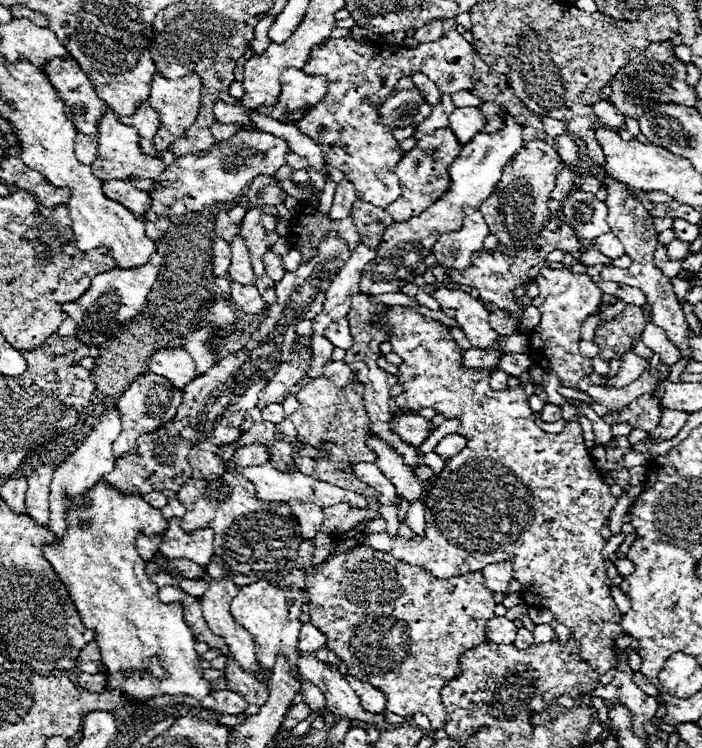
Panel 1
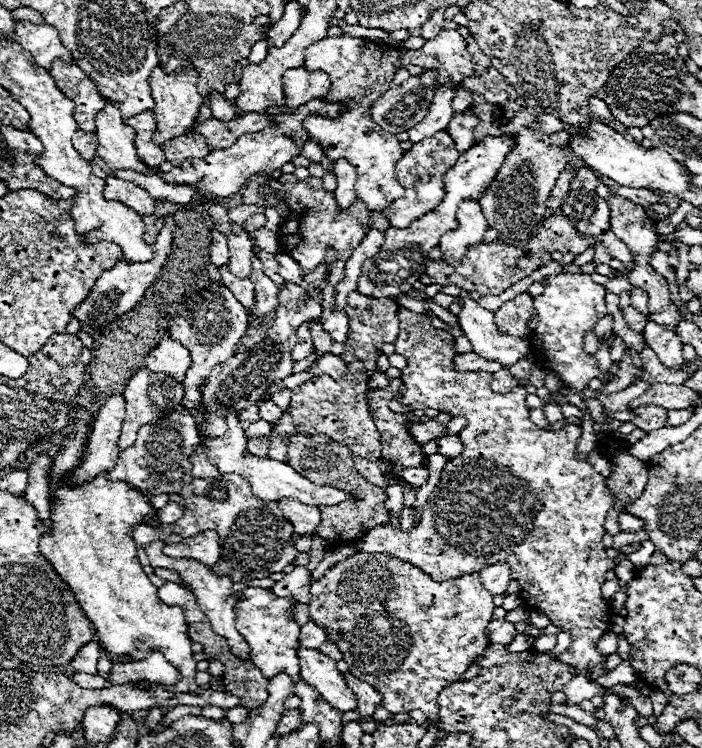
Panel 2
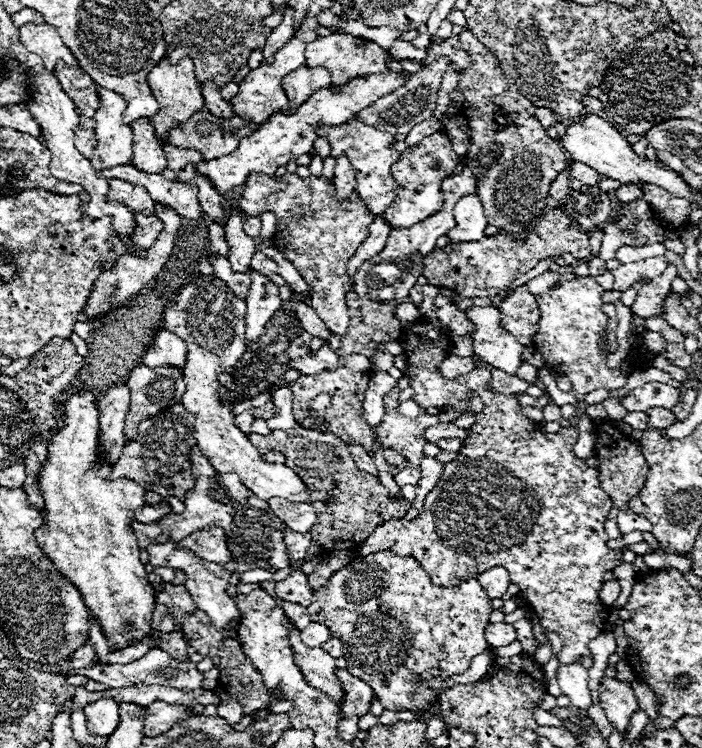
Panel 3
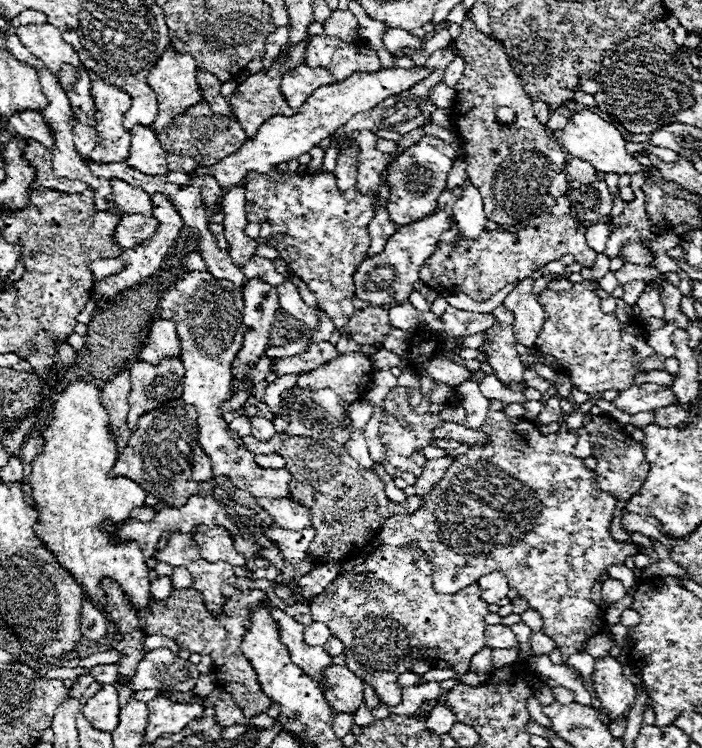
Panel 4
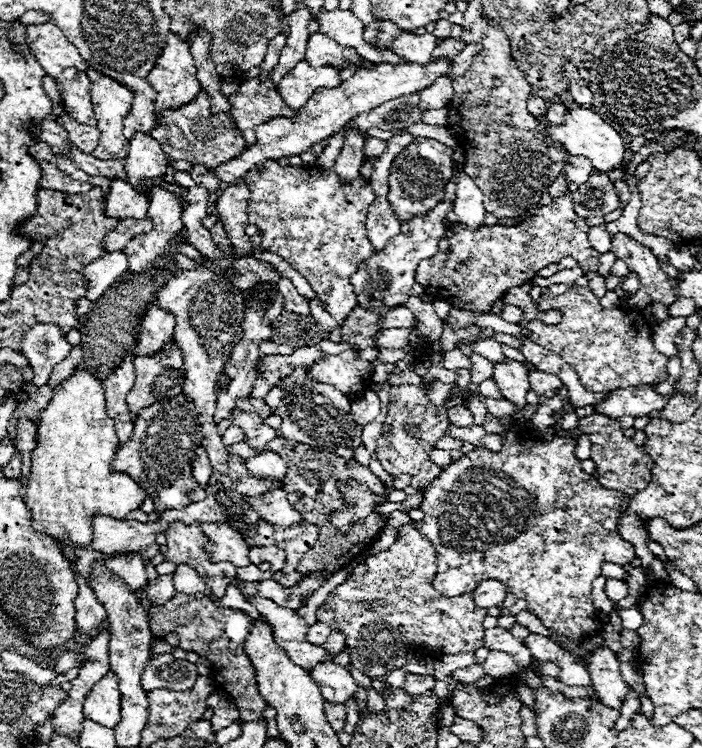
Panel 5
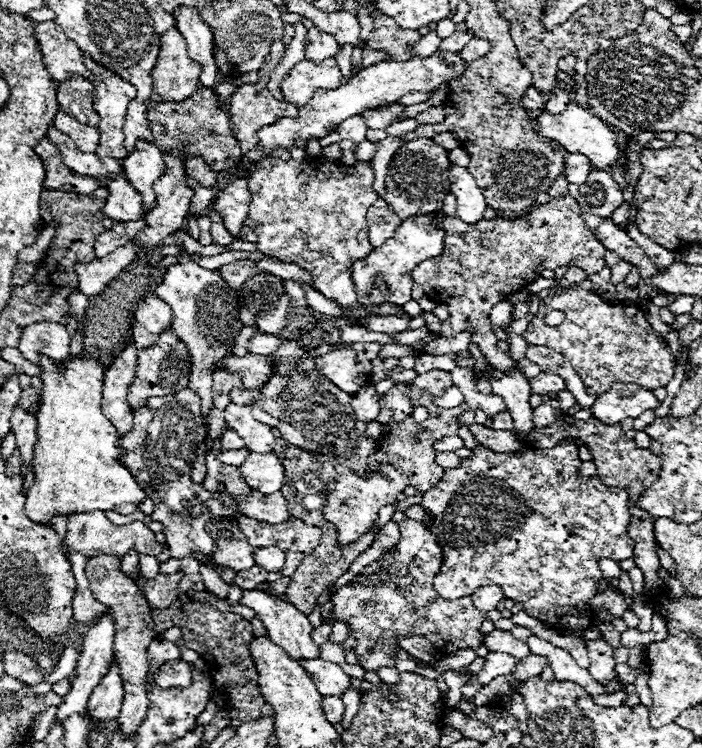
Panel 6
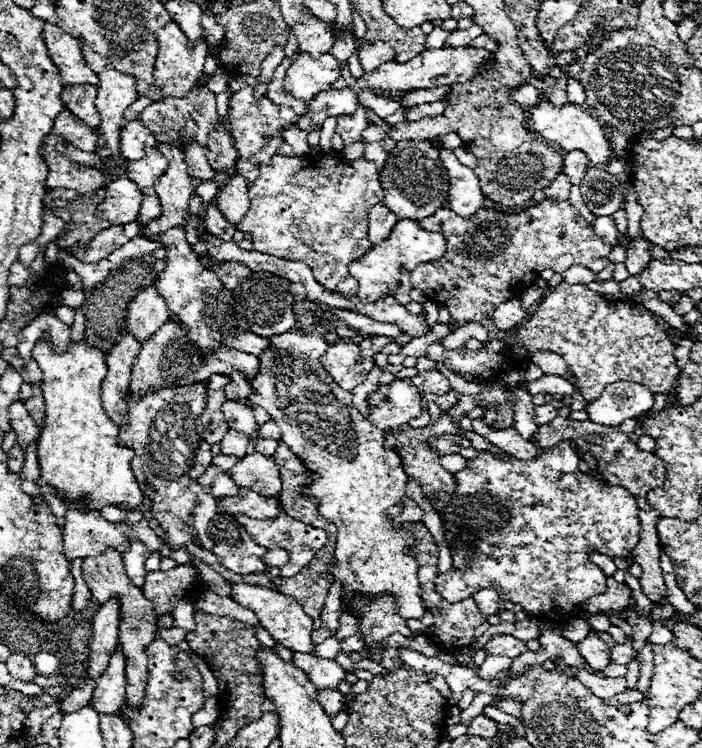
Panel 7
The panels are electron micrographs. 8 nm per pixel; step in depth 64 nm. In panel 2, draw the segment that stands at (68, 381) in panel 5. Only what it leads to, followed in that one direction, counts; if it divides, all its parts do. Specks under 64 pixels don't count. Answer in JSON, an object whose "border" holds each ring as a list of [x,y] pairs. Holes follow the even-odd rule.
{"border":[[[74,406],[72,418],[72,434],[64,438],[60,454],[54,456],[50,468],[50,500],[56,498],[56,502],[50,504],[50,534],[42,534],[40,552],[72,588],[80,608],[96,628],[98,642],[108,654],[132,654],[132,660],[142,660],[158,650],[166,660],[176,664],[184,676],[182,682],[168,688],[172,692],[200,692],[202,688],[194,682],[196,660],[192,658],[192,640],[182,610],[158,602],[156,586],[150,584],[136,556],[132,532],[136,524],[142,524],[142,516],[154,512],[148,498],[122,480],[106,480],[106,472],[82,486],[70,488],[60,484],[60,480],[82,462],[92,432],[92,416],[84,406]]]}

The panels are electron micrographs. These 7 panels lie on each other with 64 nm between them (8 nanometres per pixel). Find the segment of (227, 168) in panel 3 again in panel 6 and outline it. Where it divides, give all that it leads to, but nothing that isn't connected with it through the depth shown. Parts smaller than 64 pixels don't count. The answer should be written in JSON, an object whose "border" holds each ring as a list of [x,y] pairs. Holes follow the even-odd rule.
{"border":[[[434,52],[428,58],[418,58],[416,56],[416,58],[408,60],[408,62],[388,60],[388,62],[380,62],[376,66],[370,66],[370,68],[362,68],[358,76],[354,76],[348,84],[344,84],[340,88],[318,90],[310,98],[308,104],[298,108],[300,114],[296,118],[282,118],[276,124],[258,130],[258,138],[260,138],[258,148],[248,152],[242,158],[242,162],[232,170],[232,174],[236,176],[250,162],[256,164],[256,162],[262,160],[262,156],[270,156],[278,146],[286,146],[286,148],[292,148],[294,144],[304,146],[310,138],[322,138],[322,136],[328,134],[328,130],[336,130],[336,126],[342,120],[350,118],[350,116],[356,116],[356,114],[364,112],[364,110],[370,110],[370,108],[376,108],[382,102],[396,102],[398,98],[402,98],[408,92],[434,90],[440,84],[446,84],[446,82],[450,82],[454,78],[460,78],[464,72],[466,72],[466,66],[464,66],[464,60],[462,60],[460,52]]]}

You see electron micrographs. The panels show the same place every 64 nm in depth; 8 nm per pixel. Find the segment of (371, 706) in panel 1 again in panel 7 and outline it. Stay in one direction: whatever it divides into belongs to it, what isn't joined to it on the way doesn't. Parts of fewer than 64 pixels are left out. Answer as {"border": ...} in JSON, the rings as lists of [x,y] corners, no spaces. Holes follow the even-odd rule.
{"border":[[[296,654],[294,658],[298,664],[298,668],[302,668],[306,672],[306,676],[310,676],[310,680],[314,680],[316,688],[336,688],[340,680],[346,678],[346,672],[342,666],[338,666],[334,660],[326,660],[326,658],[316,658],[312,654]]]}

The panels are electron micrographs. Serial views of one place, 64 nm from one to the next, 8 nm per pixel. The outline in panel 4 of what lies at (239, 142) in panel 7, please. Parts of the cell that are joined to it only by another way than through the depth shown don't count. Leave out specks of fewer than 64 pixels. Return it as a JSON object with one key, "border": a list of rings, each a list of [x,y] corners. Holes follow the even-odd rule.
{"border":[[[306,42],[304,44],[298,44],[290,50],[290,60],[282,60],[282,56],[278,56],[276,64],[270,68],[270,70],[262,70],[260,74],[252,74],[248,76],[240,86],[238,86],[238,92],[234,92],[234,96],[228,98],[230,106],[232,106],[232,114],[236,116],[238,124],[242,124],[242,130],[246,132],[248,138],[252,138],[256,134],[256,130],[260,128],[260,124],[264,124],[268,118],[276,116],[276,114],[282,114],[282,116],[292,116],[292,108],[288,106],[288,102],[284,100],[282,92],[280,92],[280,80],[282,76],[296,68],[298,64],[304,62],[304,52],[306,52]]]}

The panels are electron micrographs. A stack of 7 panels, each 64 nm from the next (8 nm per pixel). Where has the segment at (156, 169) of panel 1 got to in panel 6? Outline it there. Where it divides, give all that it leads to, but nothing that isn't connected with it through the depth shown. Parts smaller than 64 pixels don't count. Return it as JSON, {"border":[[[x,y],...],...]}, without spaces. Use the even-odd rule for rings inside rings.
{"border":[[[84,56],[84,64],[86,64],[86,68],[90,68],[90,72],[94,72],[94,75],[97,76],[97,80],[95,82],[92,81],[94,86],[94,90],[92,91],[94,110],[100,116],[100,124],[98,124],[100,142],[98,142],[96,154],[98,156],[110,156],[110,158],[126,158],[128,152],[122,146],[124,144],[122,124],[124,124],[124,116],[126,116],[126,110],[128,110],[130,102],[136,98],[136,88],[130,82],[122,80],[120,76],[116,76],[114,72],[110,72],[104,66],[96,64],[90,56]]]}

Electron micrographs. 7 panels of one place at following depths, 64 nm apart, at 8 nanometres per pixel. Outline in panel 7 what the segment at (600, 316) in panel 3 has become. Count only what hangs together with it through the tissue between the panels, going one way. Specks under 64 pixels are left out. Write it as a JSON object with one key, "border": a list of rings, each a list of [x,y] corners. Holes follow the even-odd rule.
{"border":[[[562,282],[556,286],[530,314],[530,320],[514,332],[506,332],[506,338],[502,340],[508,346],[522,346],[528,354],[546,350],[562,356],[568,364],[568,370],[572,372],[578,390],[584,394],[588,402],[594,402],[602,394],[602,390],[618,380],[624,382],[636,382],[646,386],[652,394],[664,394],[668,396],[672,386],[678,386],[678,364],[674,358],[674,344],[668,336],[670,324],[662,320],[658,314],[646,310],[642,304],[630,306],[620,300],[608,300],[602,294],[590,290],[586,284],[566,284]]]}

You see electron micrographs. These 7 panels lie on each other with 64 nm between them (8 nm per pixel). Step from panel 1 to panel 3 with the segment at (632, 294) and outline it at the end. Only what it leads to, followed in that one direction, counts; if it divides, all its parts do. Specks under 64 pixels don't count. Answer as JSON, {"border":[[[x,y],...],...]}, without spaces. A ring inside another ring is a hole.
{"border":[[[668,264],[666,270],[656,276],[652,282],[644,284],[632,304],[632,312],[640,318],[658,316],[662,312],[662,300],[670,292],[670,282],[678,276],[678,269],[673,264]]]}

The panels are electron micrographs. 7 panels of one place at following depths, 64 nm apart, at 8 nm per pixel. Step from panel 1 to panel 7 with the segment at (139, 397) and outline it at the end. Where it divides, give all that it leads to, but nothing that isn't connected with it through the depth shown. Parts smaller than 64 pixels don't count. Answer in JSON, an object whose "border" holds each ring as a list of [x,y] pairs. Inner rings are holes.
{"border":[[[172,316],[154,336],[144,340],[140,344],[140,352],[134,360],[134,372],[130,380],[130,392],[134,396],[140,396],[154,388],[174,388],[174,386],[188,386],[198,380],[208,380],[212,374],[232,374],[236,368],[242,368],[246,372],[246,380],[254,378],[258,374],[258,358],[246,352],[238,352],[234,348],[218,348],[218,352],[204,356],[198,352],[198,348],[190,342],[186,336],[186,326],[178,322],[176,316]]]}

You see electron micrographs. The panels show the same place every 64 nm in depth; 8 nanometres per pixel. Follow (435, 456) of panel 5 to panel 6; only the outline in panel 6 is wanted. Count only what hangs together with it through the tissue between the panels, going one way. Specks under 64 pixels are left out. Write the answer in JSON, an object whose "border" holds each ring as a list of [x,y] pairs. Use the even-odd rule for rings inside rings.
{"border":[[[440,452],[440,454],[436,454],[436,464],[442,468],[456,468],[456,466],[460,466],[460,458],[456,454]]]}

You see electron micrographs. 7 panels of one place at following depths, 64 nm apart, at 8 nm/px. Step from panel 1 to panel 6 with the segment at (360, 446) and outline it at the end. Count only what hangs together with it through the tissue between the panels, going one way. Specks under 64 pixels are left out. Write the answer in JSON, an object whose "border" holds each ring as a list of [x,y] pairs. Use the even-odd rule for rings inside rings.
{"border":[[[340,348],[324,356],[318,356],[316,368],[338,388],[350,394],[354,394],[360,386],[364,386],[370,380],[370,372],[372,372],[370,360],[358,362],[356,352],[352,348]]]}

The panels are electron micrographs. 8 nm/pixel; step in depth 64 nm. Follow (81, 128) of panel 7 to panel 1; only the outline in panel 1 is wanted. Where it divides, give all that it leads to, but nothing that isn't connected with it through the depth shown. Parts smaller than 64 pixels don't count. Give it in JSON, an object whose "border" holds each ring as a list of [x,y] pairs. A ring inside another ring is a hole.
{"border":[[[78,132],[74,146],[76,146],[76,156],[78,156],[78,160],[82,160],[82,164],[94,162],[96,152],[98,152],[98,138],[96,136],[92,136],[92,134],[88,136],[88,134]]]}

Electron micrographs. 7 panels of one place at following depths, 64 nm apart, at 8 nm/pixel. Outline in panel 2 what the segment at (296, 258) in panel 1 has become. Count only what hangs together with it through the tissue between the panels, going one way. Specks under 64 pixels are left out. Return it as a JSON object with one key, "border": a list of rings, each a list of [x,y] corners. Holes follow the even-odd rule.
{"border":[[[274,254],[278,256],[278,264],[280,264],[280,276],[288,282],[294,282],[294,284],[300,284],[302,282],[302,272],[300,272],[300,266],[298,262],[288,256],[288,254]]]}

